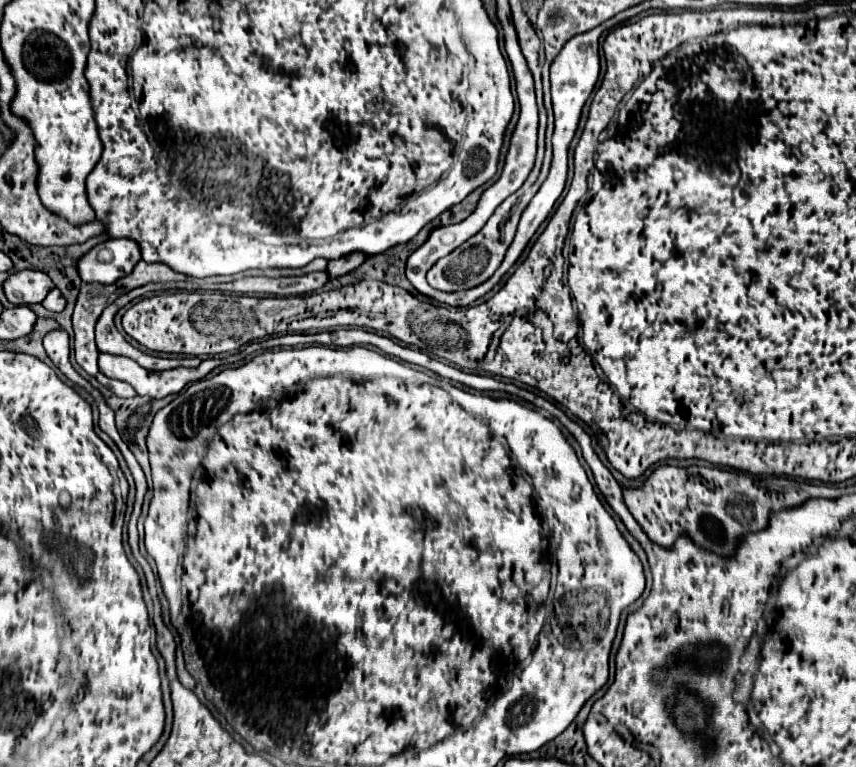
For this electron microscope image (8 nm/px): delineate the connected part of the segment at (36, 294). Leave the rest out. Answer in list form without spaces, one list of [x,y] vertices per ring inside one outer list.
[[[15,272],[11,274],[5,284],[5,296],[13,304],[39,304],[45,300],[45,296],[55,288],[51,284],[49,276],[43,276],[43,272]]]

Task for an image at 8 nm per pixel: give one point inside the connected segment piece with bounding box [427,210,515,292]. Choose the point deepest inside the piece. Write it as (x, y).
(473, 262)

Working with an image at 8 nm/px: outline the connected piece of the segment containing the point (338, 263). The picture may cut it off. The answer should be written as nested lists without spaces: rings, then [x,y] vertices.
[[[351,252],[347,256],[341,256],[337,260],[331,260],[329,266],[327,266],[327,270],[329,270],[331,278],[337,278],[337,276],[343,276],[343,274],[355,270],[357,266],[361,266],[365,258],[367,258],[365,252]]]

